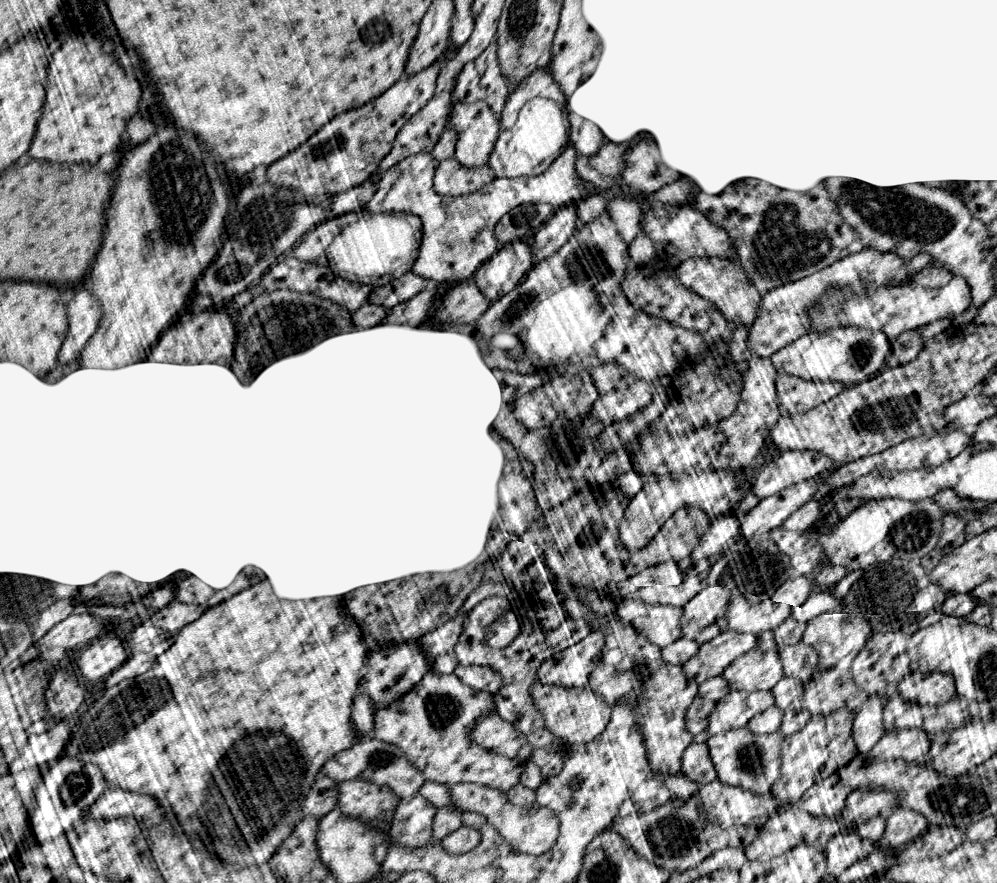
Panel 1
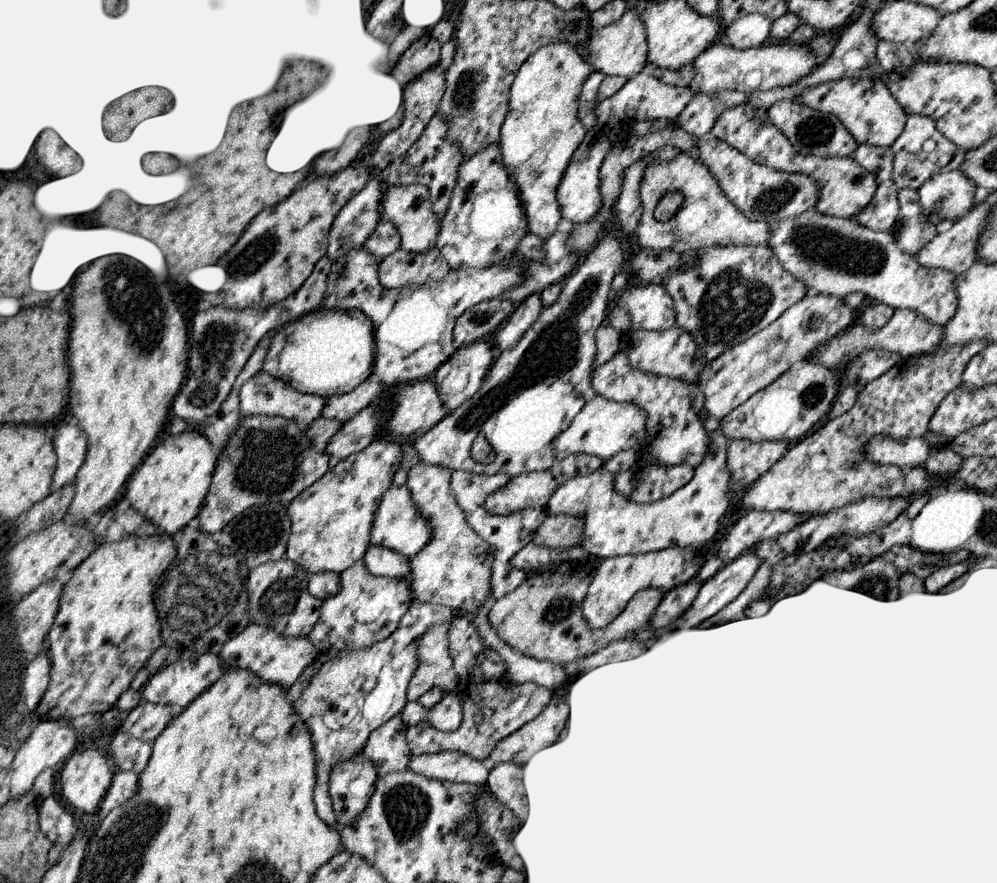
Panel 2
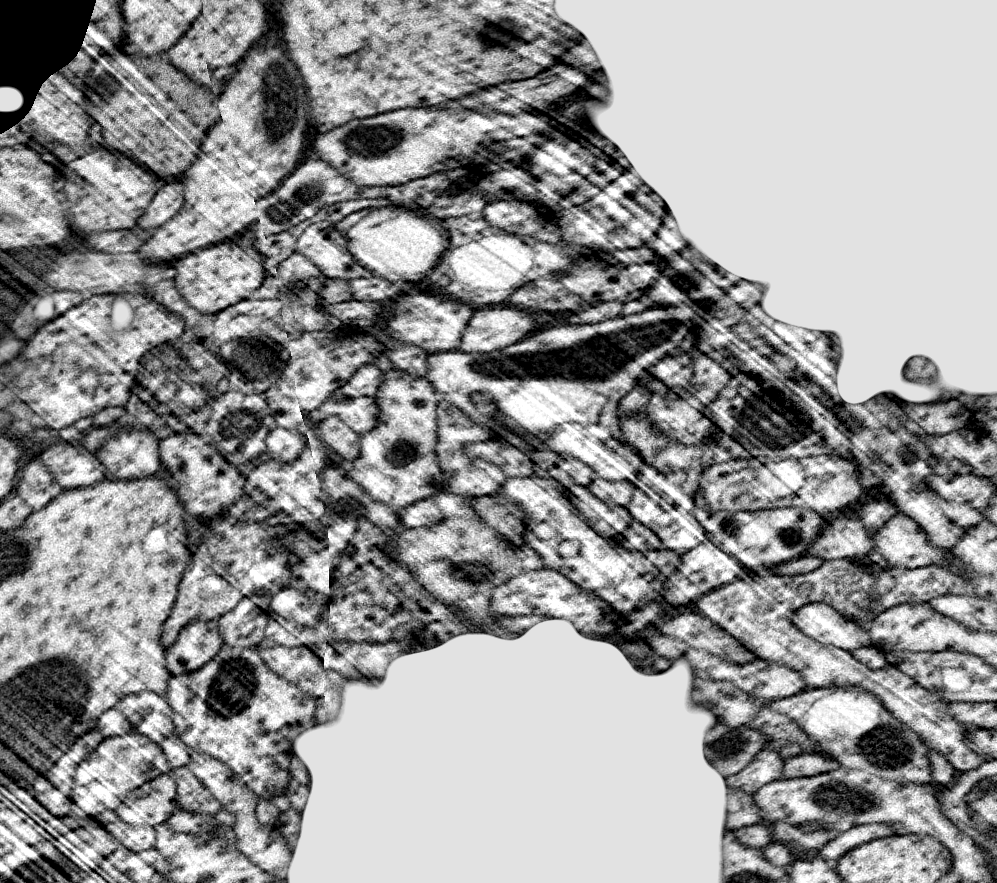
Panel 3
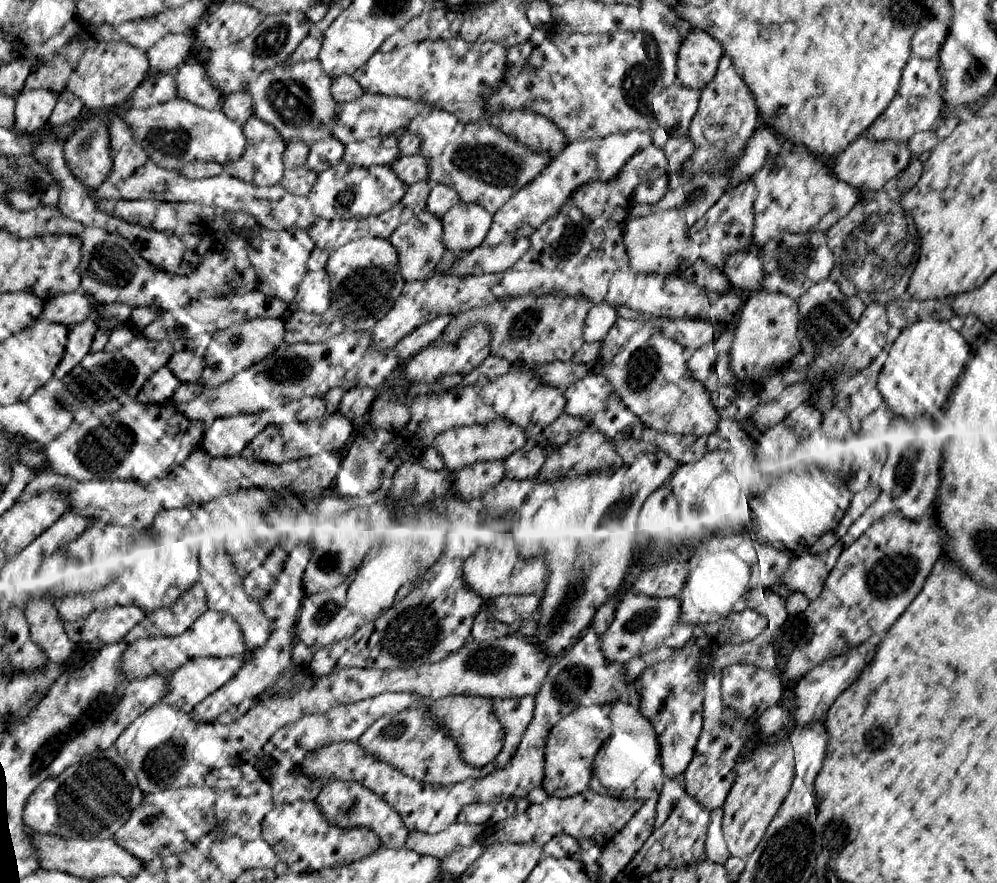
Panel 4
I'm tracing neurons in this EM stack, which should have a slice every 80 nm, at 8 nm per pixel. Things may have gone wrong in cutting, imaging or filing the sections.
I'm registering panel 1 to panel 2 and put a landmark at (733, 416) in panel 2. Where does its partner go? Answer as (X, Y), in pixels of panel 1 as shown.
(778, 354)

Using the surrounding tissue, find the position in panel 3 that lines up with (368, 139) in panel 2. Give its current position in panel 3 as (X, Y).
(579, 93)

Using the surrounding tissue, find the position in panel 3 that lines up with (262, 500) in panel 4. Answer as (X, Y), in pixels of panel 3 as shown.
(785, 613)

